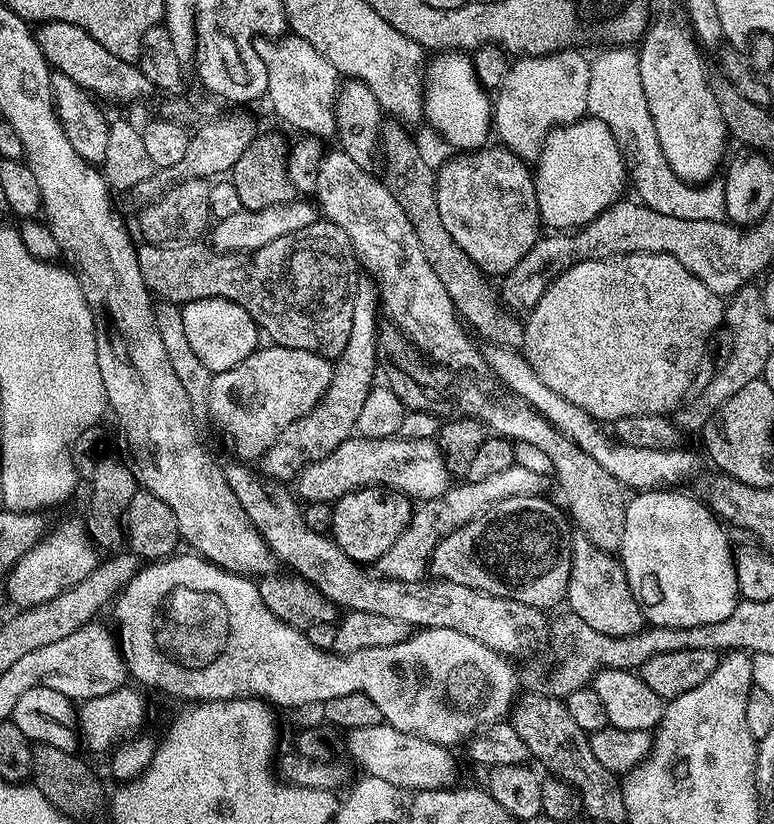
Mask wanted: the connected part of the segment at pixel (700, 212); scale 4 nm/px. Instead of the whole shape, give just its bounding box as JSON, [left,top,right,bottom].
[586,46,724,220]

